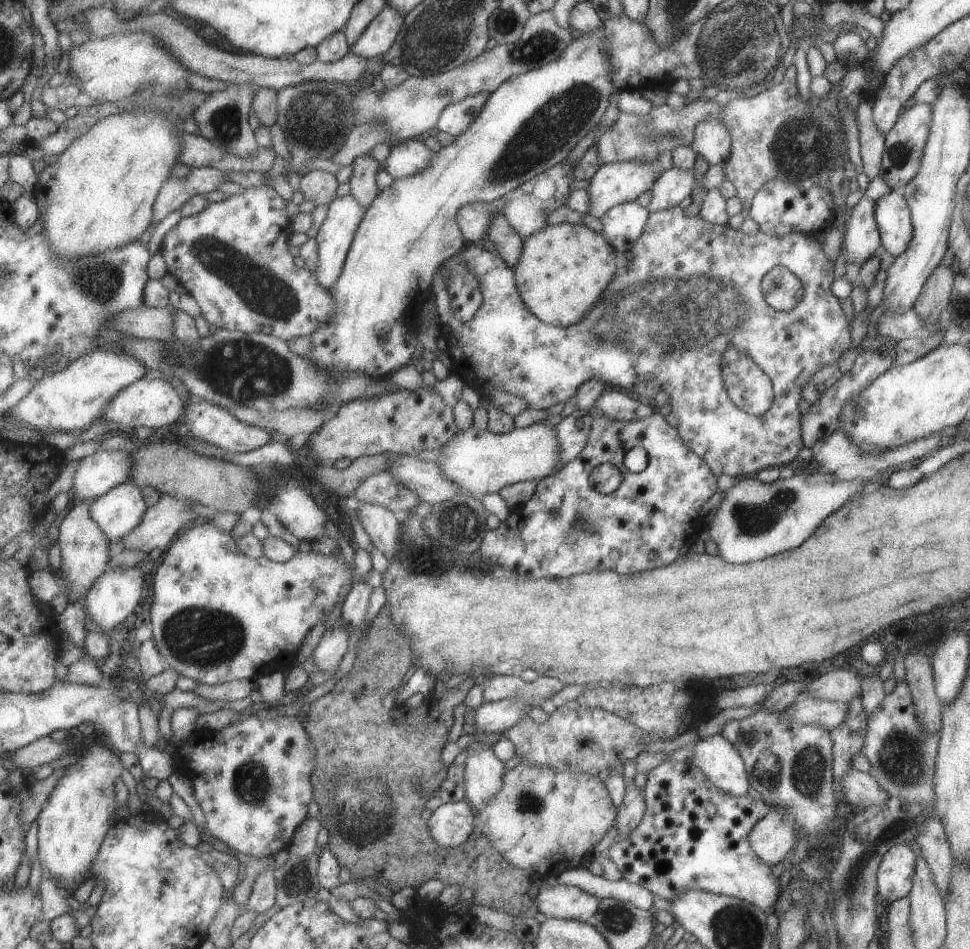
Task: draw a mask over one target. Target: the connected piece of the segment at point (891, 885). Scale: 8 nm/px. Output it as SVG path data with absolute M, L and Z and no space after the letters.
M908 844L894 845L883 854L876 872L878 899L891 903L909 894L917 857Z

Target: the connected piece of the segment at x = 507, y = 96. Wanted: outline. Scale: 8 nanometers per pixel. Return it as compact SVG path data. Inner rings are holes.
M603 31L581 33L572 38L559 59L539 69L507 78L488 95L479 116L467 126L467 130L455 137L451 144L439 148L425 170L394 180L393 186L379 191L364 210L335 285L327 290L334 299L333 314L315 333L309 334L311 352L307 358L313 366L323 372L329 370L333 376L357 373L373 378L389 376L405 367L415 352L419 316L427 298L432 295L433 274L466 244L455 222L459 206L505 198L519 184L561 163L577 142L597 126L609 105L607 98L614 88L609 70L611 66Z

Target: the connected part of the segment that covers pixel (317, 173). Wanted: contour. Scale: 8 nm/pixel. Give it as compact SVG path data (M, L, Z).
M313 169L301 176L298 190L301 190L301 194L305 198L305 205L311 208L333 201L337 186L336 176L325 170Z

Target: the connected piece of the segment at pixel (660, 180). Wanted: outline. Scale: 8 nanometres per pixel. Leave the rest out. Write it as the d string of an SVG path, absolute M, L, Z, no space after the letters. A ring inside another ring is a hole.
M673 167L662 171L651 188L651 200L646 206L648 214L678 205L690 196L693 182L691 171Z

